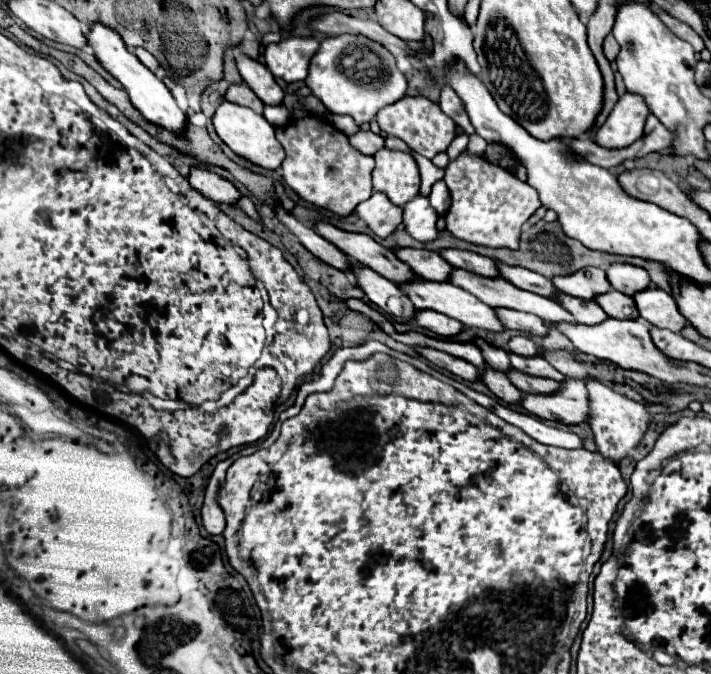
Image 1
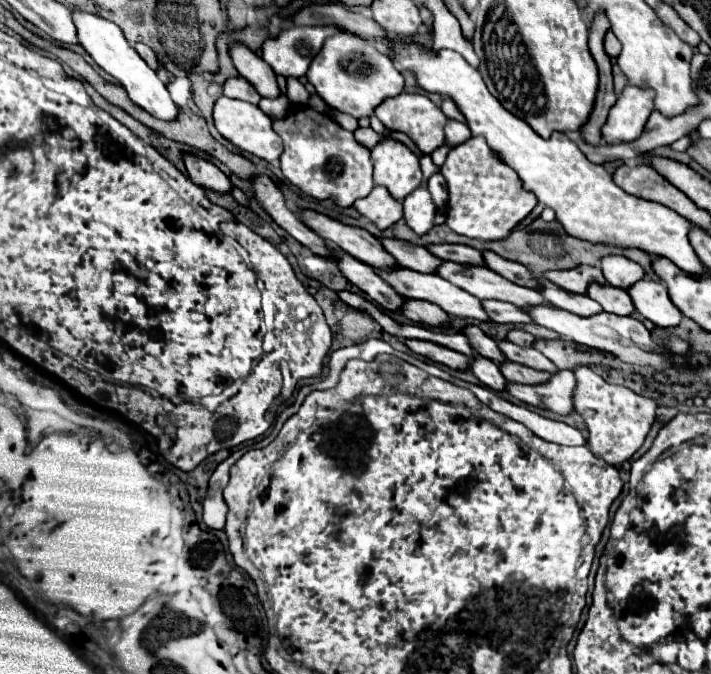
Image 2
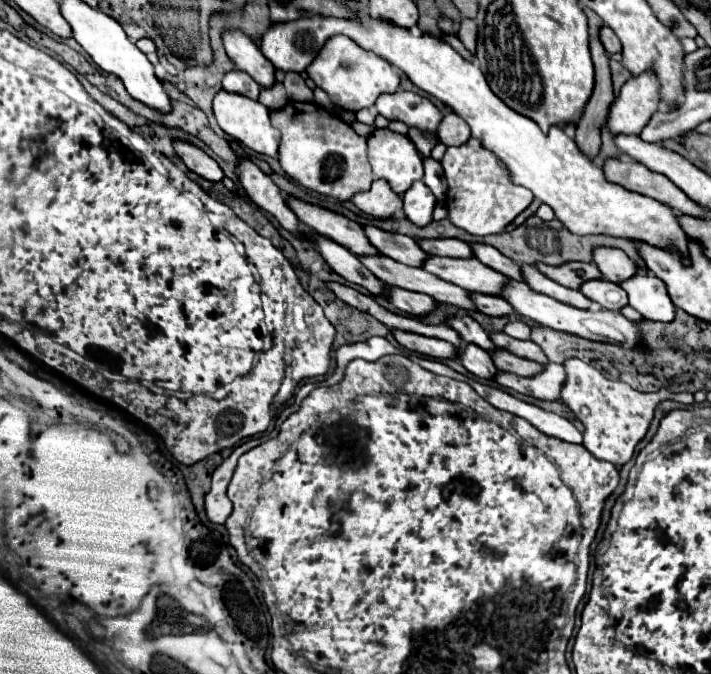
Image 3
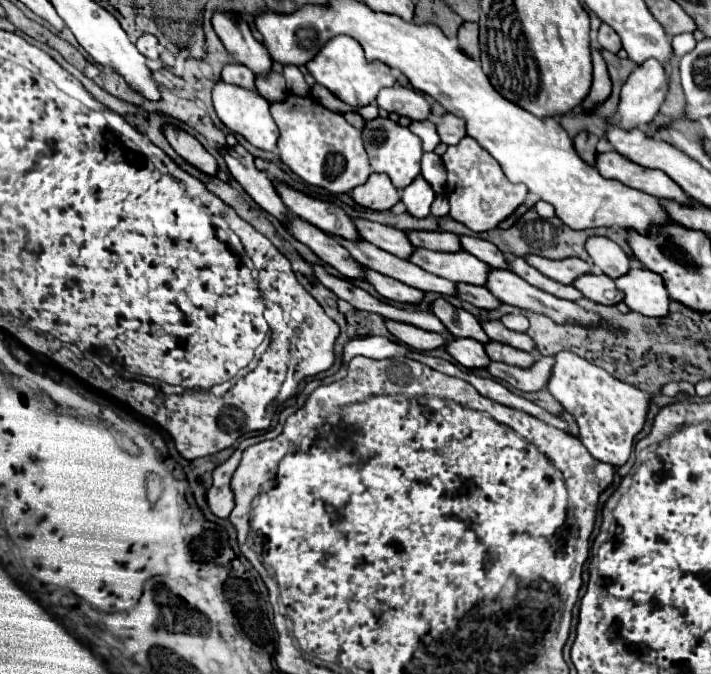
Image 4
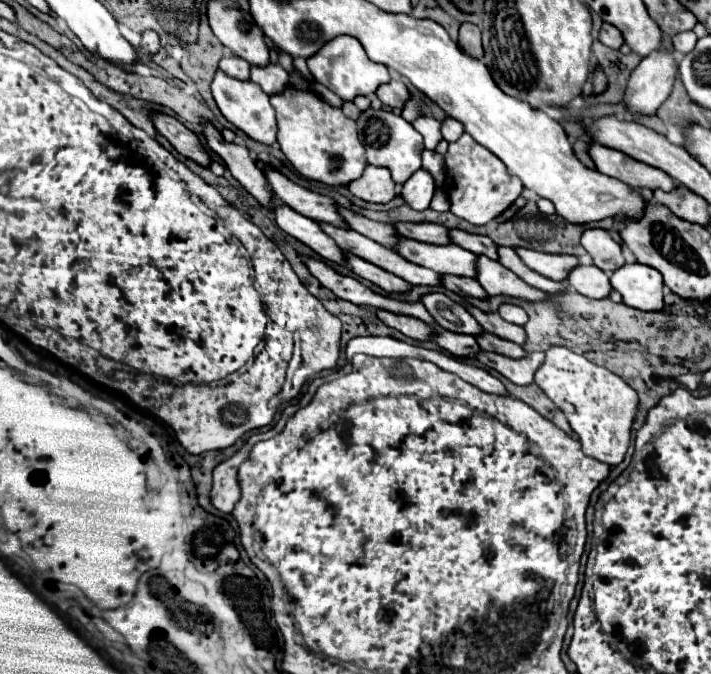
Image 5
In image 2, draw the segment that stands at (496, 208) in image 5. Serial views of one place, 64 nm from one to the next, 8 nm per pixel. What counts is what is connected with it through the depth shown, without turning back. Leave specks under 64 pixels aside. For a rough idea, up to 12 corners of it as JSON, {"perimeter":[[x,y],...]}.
{"perimeter":[[482,136],[440,168],[446,224],[506,240],[538,198]]}

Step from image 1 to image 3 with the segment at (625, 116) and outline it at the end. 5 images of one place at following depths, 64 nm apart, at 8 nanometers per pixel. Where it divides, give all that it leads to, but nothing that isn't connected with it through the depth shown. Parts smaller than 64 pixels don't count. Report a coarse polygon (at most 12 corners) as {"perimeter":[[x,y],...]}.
{"perimeter":[[652,72],[630,78],[610,108],[612,136],[640,134],[658,110]]}

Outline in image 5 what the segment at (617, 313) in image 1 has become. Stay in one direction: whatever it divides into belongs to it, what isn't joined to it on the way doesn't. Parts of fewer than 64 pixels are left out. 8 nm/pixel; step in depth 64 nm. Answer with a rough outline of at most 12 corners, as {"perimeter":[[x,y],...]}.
{"perimeter":[[580,264],[568,276],[570,288],[602,300],[612,292],[610,278],[596,266]]}

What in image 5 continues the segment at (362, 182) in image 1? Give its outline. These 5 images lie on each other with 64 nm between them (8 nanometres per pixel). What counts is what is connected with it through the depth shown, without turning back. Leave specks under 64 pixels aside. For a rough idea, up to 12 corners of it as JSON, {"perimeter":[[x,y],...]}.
{"perimeter":[[314,92],[270,96],[300,176],[348,186],[368,166],[356,122]]}

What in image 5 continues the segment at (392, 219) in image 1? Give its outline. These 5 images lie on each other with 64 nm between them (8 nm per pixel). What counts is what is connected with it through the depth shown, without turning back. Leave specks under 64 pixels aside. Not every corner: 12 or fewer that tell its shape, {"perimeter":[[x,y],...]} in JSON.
{"perimeter":[[366,166],[348,190],[372,204],[396,196],[390,172]]}

